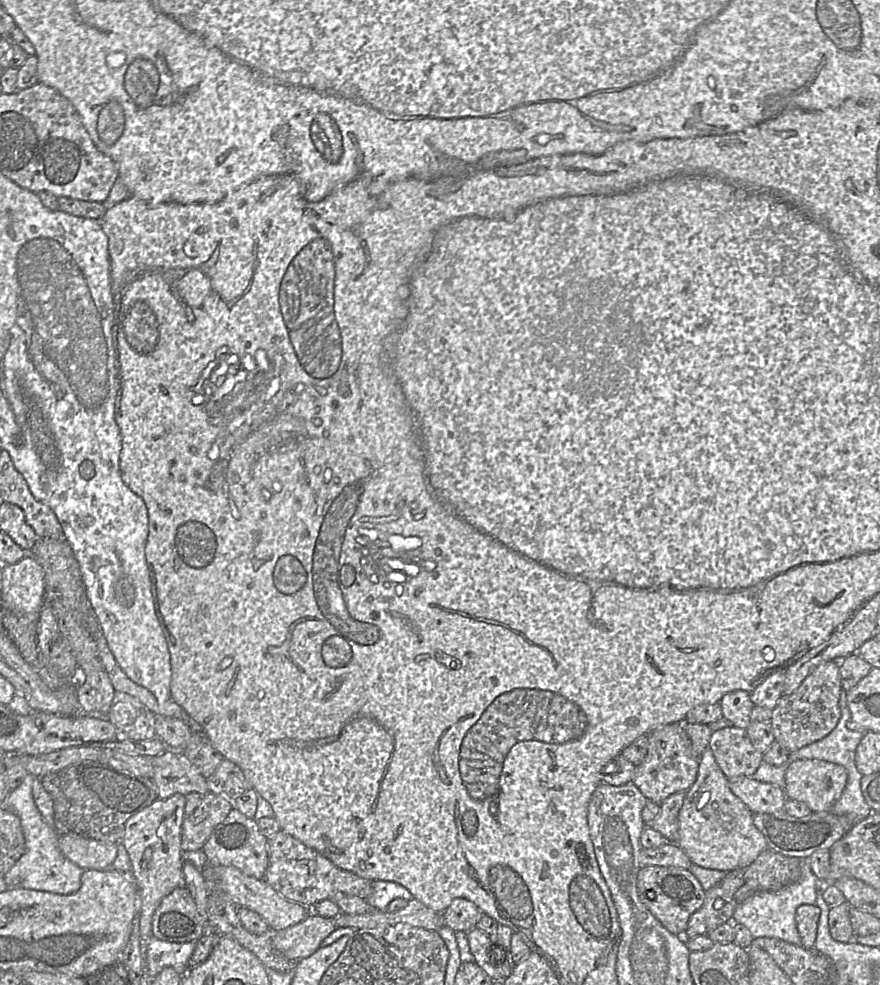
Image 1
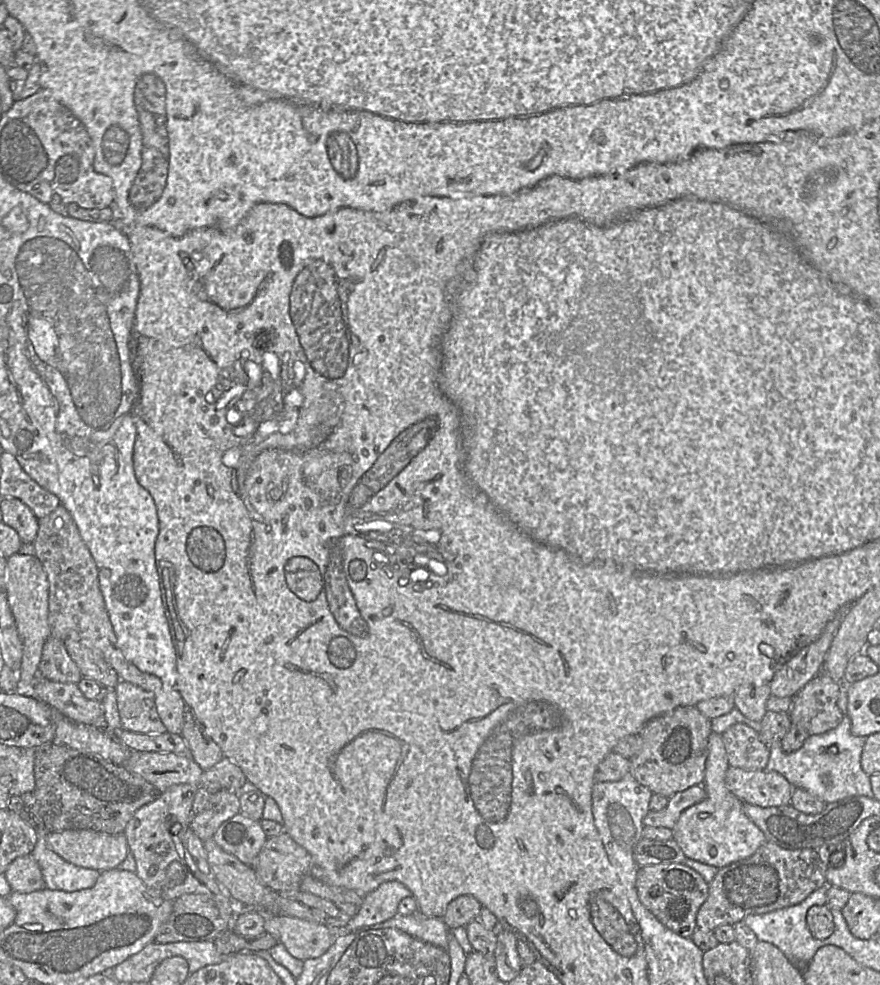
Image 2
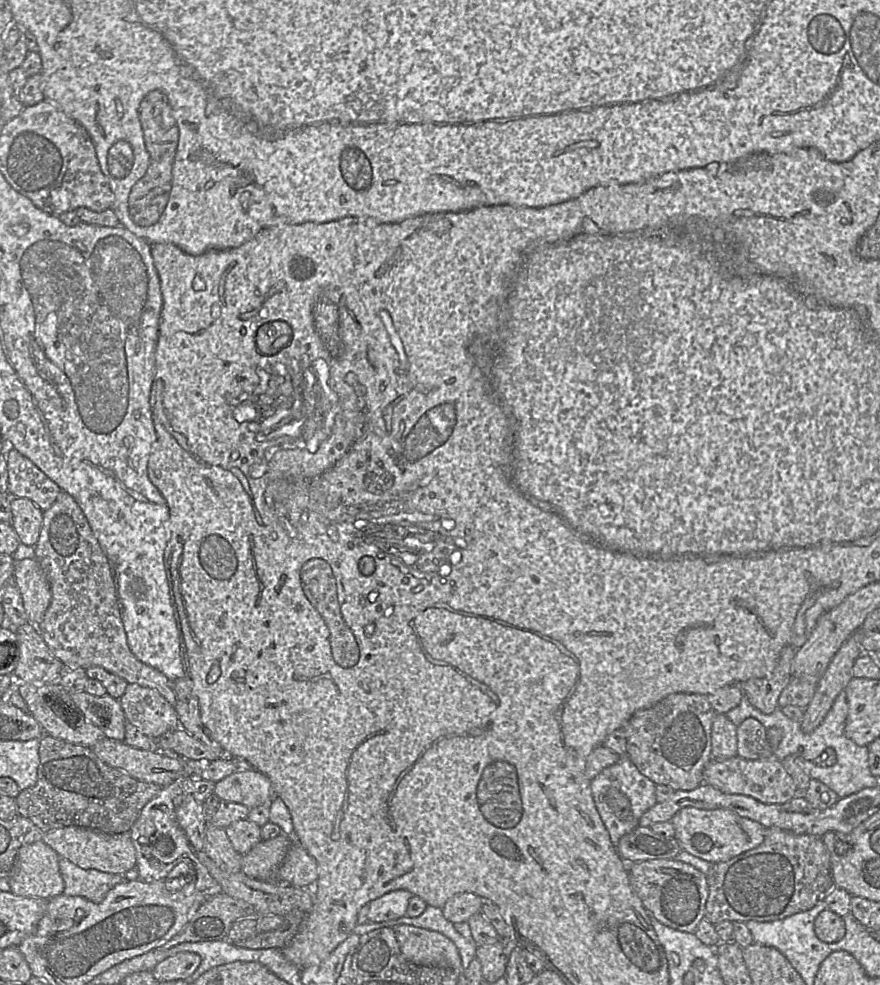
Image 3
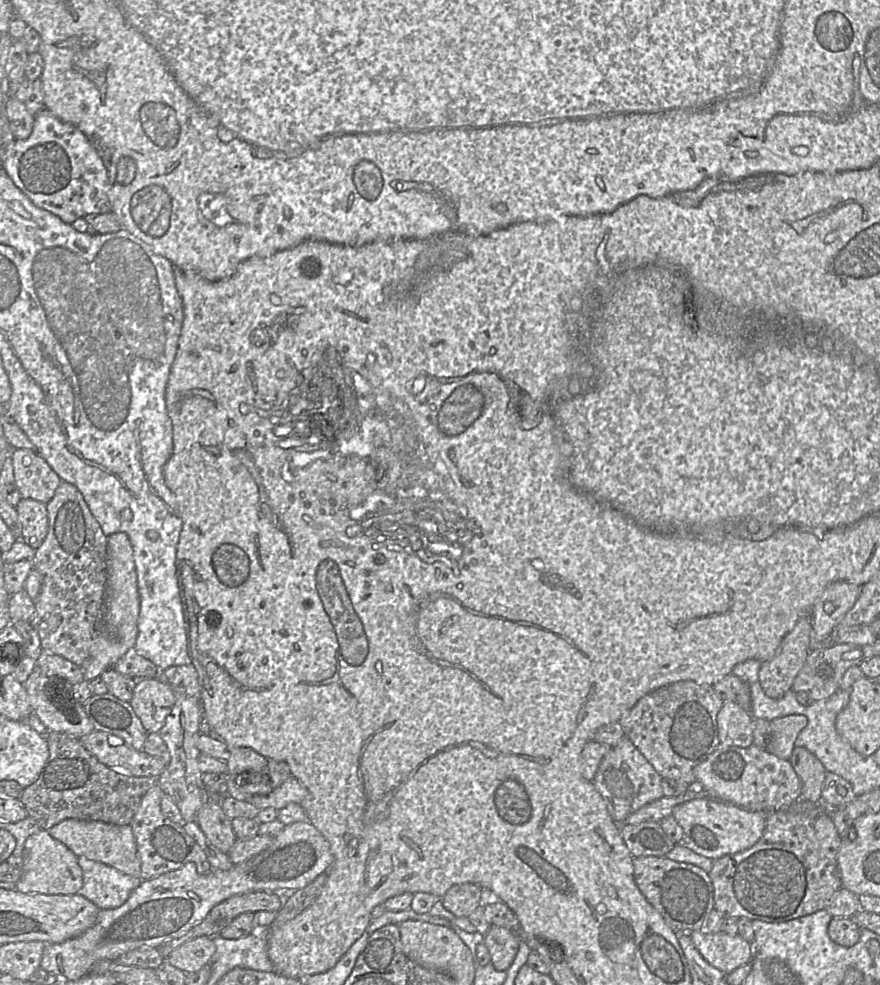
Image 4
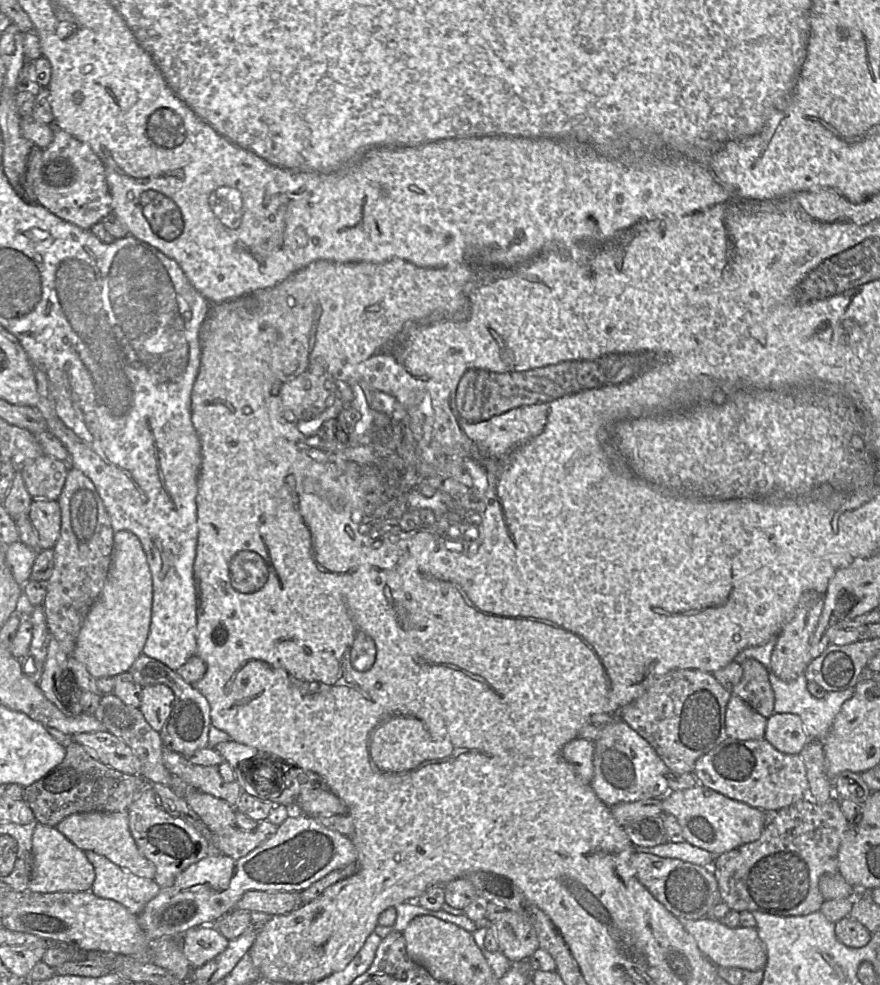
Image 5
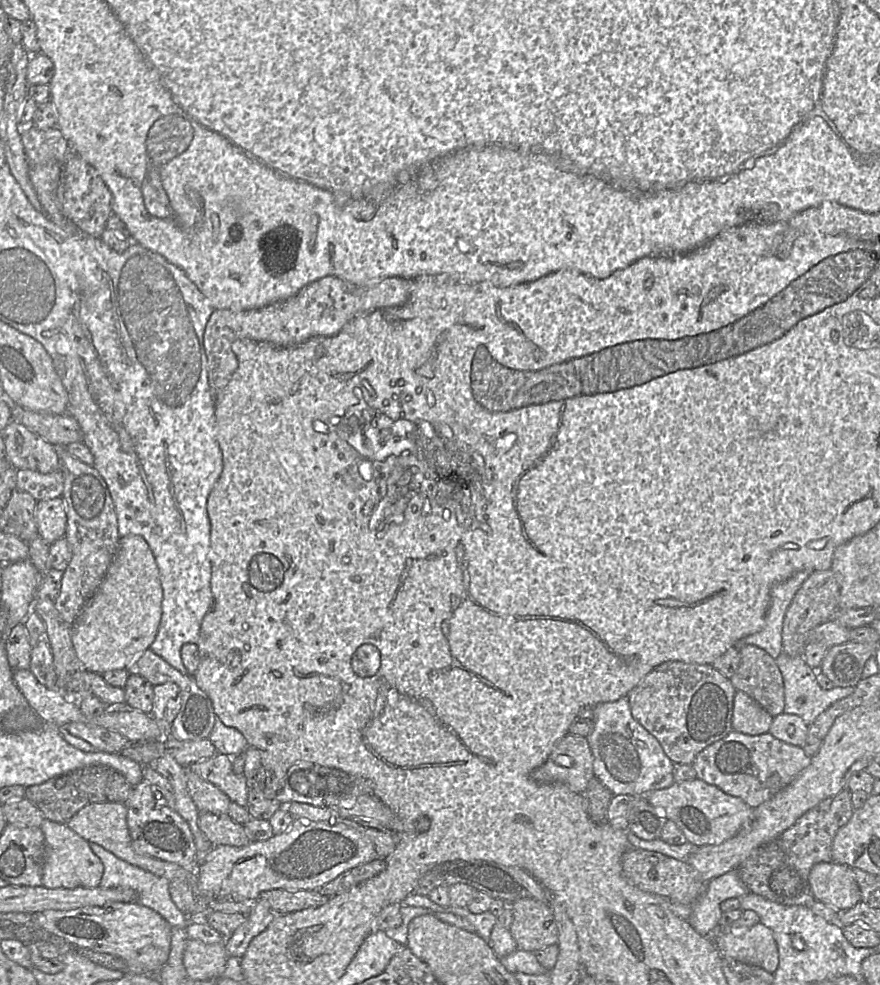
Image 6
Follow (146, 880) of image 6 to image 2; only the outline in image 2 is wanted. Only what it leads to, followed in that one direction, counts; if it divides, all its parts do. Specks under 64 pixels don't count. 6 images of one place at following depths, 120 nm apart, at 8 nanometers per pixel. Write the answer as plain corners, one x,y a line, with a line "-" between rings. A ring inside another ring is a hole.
37,831
37,834
37,842
31,855
41,869
46,889
75,892
95,885
101,871
65,861
48,846
49,832

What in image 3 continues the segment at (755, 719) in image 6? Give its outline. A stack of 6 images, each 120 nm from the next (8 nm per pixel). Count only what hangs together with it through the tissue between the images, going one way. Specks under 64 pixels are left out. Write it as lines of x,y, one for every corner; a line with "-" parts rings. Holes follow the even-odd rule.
717,714
712,724
711,758
725,760
737,755
737,726
725,714

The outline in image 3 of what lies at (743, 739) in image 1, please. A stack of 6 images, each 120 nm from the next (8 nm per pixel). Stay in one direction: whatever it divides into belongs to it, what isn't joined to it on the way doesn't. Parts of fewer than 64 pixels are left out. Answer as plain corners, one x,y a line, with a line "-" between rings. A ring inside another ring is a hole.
748,718
737,727
737,756
747,760
774,757
767,729
758,720

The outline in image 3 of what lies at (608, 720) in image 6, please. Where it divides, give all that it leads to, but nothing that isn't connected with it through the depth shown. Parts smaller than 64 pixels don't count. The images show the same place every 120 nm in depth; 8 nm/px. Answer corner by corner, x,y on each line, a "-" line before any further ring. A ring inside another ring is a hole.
626,755
591,780
590,788
596,809
616,847
621,837
639,826
641,816
657,803
656,784
641,774

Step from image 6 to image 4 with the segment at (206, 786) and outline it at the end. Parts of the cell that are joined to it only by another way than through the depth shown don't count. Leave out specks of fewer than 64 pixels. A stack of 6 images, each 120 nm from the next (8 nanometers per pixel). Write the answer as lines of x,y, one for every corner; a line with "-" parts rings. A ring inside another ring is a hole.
207,799
196,815
196,821
208,842
224,853
228,853
237,838
232,821
223,812
220,802

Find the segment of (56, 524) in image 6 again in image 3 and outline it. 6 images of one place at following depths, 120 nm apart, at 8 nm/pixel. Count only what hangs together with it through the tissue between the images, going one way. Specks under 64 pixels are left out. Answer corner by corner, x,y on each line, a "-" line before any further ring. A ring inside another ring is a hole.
10,498
11,527
19,542
34,547
39,539
43,522
43,511
26,498

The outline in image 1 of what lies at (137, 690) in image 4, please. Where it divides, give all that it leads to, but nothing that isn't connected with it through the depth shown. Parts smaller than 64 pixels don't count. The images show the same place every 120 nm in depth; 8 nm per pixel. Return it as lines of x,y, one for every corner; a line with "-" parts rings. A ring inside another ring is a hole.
115,691
106,718
121,732
134,740
156,737
155,714
139,700

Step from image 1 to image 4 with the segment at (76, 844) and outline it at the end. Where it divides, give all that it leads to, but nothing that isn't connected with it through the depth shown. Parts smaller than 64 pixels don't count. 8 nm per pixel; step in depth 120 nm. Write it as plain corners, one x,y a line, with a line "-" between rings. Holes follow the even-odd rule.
65,819
48,830
50,836
63,843
77,857
104,863
120,872
139,877
141,862
130,825
113,825
100,821

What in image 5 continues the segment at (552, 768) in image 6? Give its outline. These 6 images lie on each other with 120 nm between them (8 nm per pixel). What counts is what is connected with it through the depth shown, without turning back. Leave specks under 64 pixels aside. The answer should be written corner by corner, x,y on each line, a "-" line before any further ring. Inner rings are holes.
577,737
562,748
563,758
573,766
578,778
585,784
591,784
594,776
594,741

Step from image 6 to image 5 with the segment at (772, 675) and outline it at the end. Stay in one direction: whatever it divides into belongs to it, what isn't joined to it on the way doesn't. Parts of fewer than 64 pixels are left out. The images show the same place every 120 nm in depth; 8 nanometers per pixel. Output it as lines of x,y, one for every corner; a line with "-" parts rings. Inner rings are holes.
749,658
742,663
743,675
732,690
753,710
765,718
774,714
775,695
771,687
770,671
759,661

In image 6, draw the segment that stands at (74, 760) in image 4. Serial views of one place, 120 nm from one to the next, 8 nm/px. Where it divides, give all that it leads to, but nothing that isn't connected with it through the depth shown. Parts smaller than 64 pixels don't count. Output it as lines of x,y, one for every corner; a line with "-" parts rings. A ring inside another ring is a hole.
89,765
27,787
24,798
33,803
46,820
67,824
78,811
88,805
106,802
126,803
132,791
133,787
118,771
103,765

